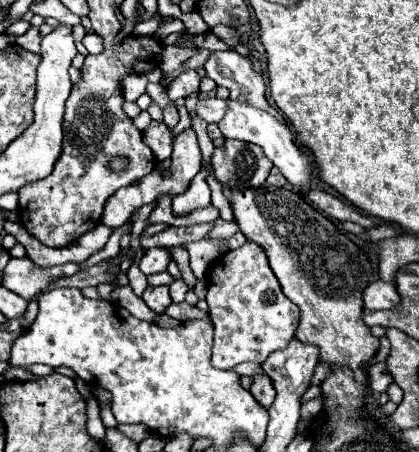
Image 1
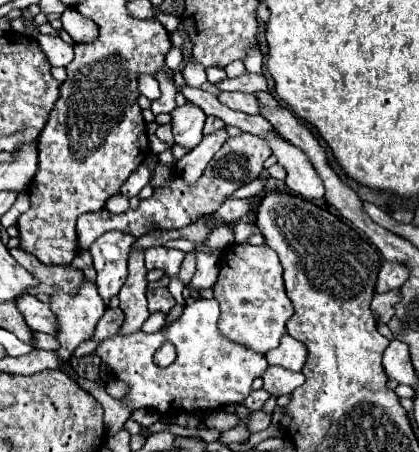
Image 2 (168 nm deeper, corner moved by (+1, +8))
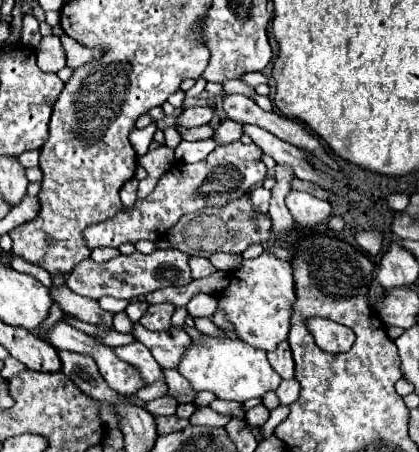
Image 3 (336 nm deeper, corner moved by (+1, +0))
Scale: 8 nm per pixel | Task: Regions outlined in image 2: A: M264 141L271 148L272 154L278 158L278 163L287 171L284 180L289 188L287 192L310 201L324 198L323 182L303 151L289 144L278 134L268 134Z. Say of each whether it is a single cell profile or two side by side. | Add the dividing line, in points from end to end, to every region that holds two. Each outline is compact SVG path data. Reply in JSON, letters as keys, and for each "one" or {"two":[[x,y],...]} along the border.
{"A":"one"}

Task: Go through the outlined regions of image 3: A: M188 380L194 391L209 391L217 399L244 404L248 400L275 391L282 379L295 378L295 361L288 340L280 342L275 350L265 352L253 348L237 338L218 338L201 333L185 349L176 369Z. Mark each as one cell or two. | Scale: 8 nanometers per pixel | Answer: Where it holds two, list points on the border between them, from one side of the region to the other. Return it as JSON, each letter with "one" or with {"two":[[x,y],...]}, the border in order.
{"A":{"two":[[266,353],[268,363],[282,378]]}}

